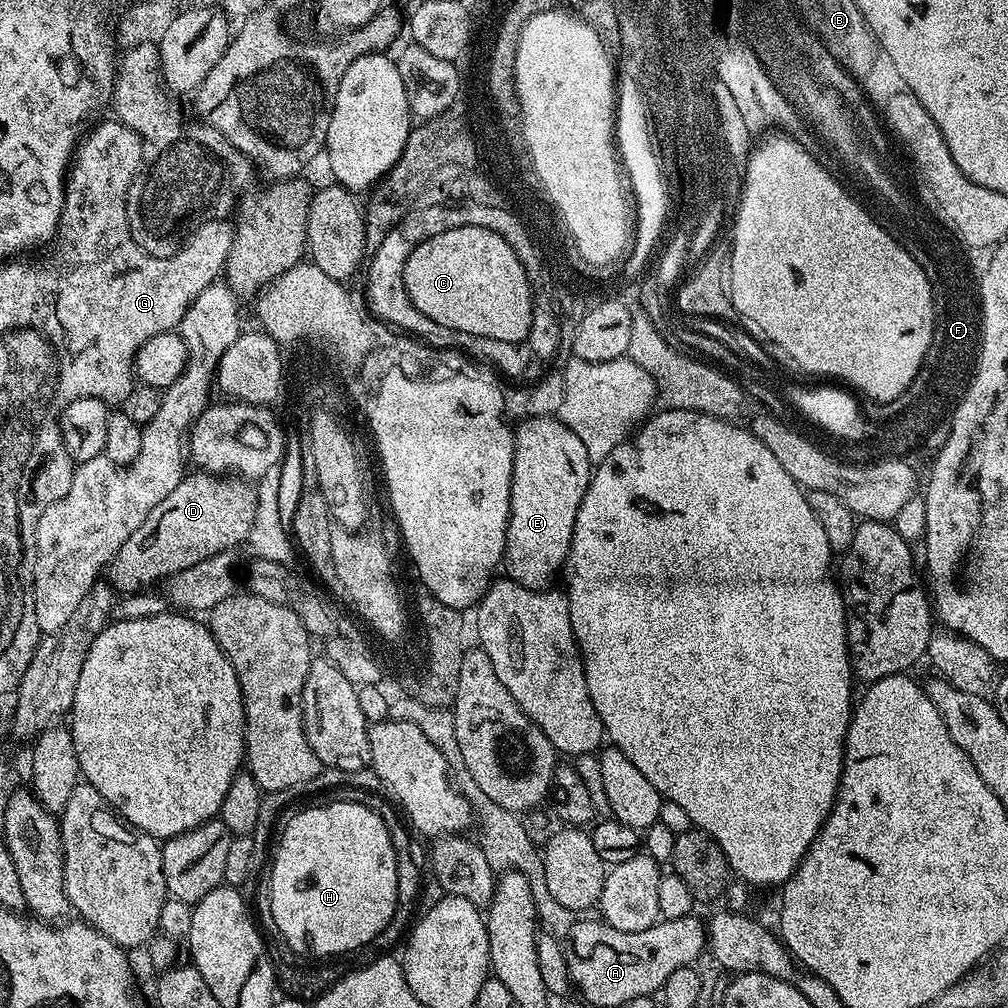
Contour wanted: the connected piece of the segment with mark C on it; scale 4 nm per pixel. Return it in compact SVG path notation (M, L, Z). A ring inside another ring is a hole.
M460 222L454 230L446 230L432 238L426 238L413 250L406 262L404 285L406 286L406 294L410 294L410 302L414 302L414 306L418 306L418 310L422 314L426 314L428 321L435 325L437 329L442 326L450 326L450 330L458 330L462 334L478 334L482 338L498 338L498 342L510 342L511 344L518 344L528 339L534 307L533 288L518 254L512 248L511 239L503 231L494 228L483 228L482 226L468 226Z

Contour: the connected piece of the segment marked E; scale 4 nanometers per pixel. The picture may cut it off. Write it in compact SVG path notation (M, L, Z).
M530 416L515 425L514 462L512 463L512 485L510 486L510 515L506 530L507 546L504 548L503 563L508 564L507 575L527 588L548 590L553 587L552 579L561 575L568 562L570 542L574 534L574 522L578 518L578 506L588 489L594 471L594 462L586 454L578 434L564 425L556 416Z

